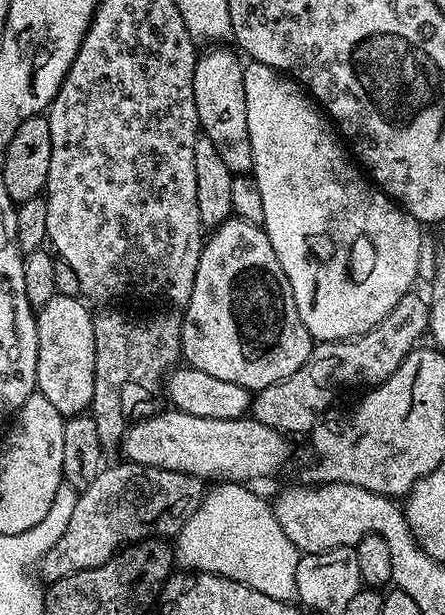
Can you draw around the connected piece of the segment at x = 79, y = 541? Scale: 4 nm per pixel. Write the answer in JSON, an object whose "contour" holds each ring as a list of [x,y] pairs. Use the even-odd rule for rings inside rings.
{"contour":[[[120,462],[102,467],[100,474],[91,482],[91,486],[80,489],[75,502],[75,514],[71,514],[71,523],[66,532],[59,537],[59,542],[47,550],[39,565],[40,579],[52,582],[59,578],[67,578],[79,570],[91,570],[95,566],[103,566],[103,562],[116,556],[122,548],[136,545],[138,540],[150,538],[173,538],[181,528],[195,514],[205,497],[207,484],[200,476],[188,476],[185,472],[175,470],[163,470],[155,466],[143,466],[142,464],[130,464]]]}

